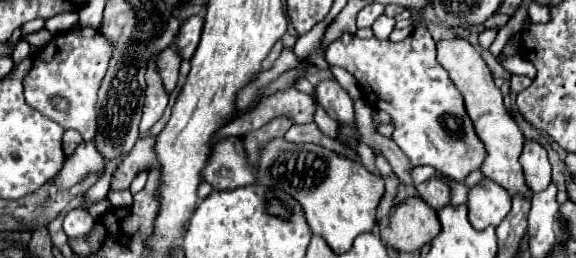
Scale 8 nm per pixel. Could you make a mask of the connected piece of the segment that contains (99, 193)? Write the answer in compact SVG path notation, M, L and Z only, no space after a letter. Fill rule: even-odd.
M118 157L118 159L107 163L106 171L104 171L102 177L85 193L81 205L83 209L86 209L88 204L97 202L107 196L112 175L123 159L124 157Z

